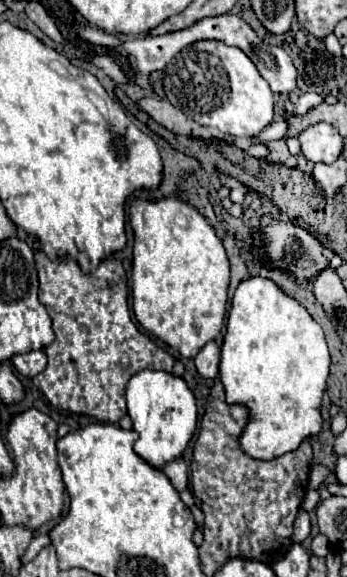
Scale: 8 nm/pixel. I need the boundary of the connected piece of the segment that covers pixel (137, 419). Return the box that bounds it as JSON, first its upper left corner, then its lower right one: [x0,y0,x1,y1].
[125,368,197,468]

